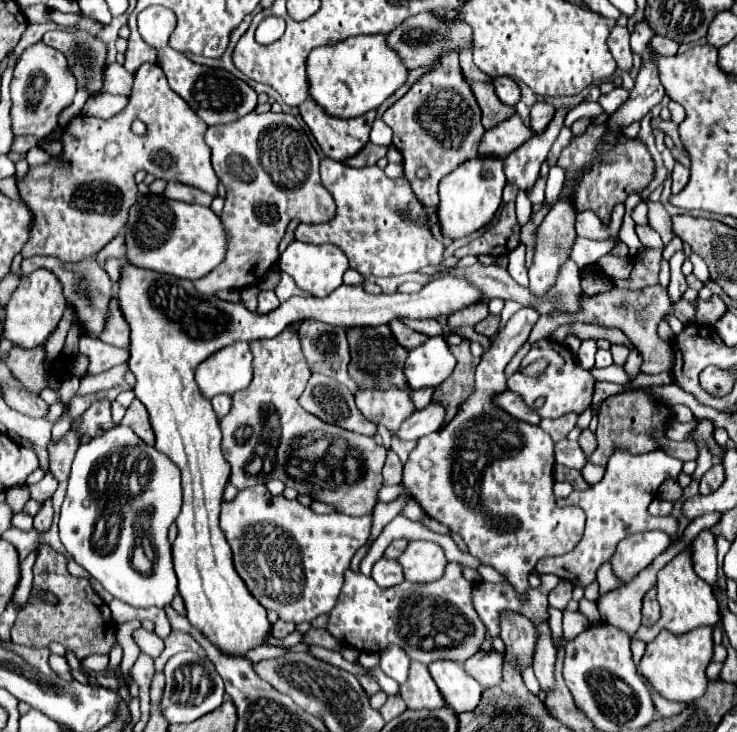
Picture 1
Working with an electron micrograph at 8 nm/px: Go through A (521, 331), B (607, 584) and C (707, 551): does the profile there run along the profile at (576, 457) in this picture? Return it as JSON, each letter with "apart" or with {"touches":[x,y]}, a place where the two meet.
{"A":{"touches":[553,453]},"B":"apart","C":"apart"}

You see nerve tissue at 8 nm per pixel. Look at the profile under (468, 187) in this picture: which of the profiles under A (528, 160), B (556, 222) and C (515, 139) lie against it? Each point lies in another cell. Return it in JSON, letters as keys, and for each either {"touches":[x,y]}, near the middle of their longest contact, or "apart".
{"A":{"touches":[503,170]},"B":"apart","C":{"touches":[491,156]}}

